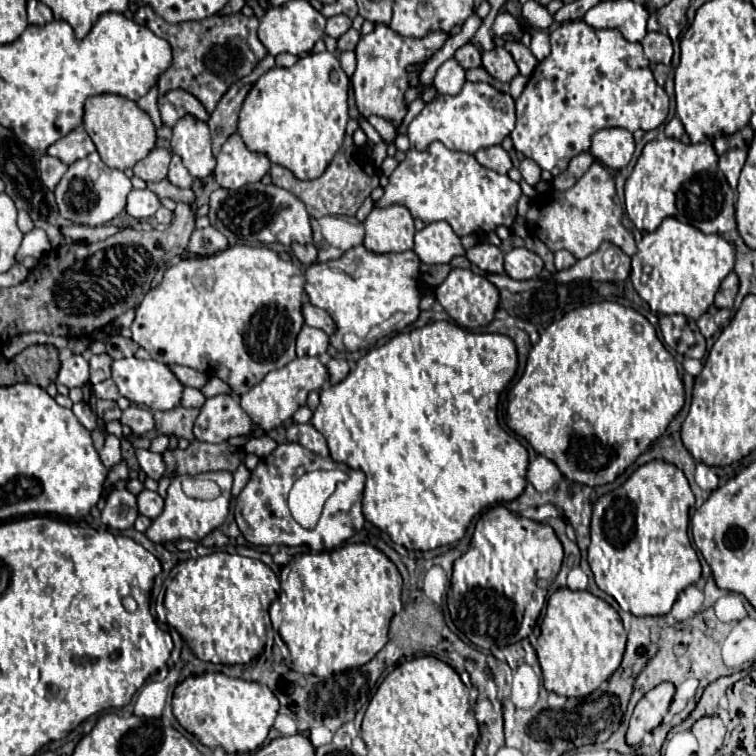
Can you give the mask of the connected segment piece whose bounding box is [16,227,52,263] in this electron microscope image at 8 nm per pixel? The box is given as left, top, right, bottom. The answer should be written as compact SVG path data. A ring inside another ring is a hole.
M32 229L30 233L24 235L24 241L20 245L20 251L18 251L18 263L24 259L24 257L36 257L36 259L42 259L48 251L50 251L50 243L48 243L48 235L44 229Z

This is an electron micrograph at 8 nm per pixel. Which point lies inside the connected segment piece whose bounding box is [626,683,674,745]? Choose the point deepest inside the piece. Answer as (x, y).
(652, 707)

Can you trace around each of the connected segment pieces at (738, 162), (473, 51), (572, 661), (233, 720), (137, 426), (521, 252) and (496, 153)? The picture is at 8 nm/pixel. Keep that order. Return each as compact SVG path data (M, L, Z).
M730 149L724 155L720 155L720 171L726 175L728 183L732 189L738 187L738 175L742 171L742 165L746 161L746 151L744 149Z
M464 43L458 51L456 51L456 55L454 55L456 59L458 59L458 63L464 67L464 69L472 69L472 67L480 67L480 51L478 51L478 47L474 45L474 43Z
M568 587L550 595L548 613L540 625L536 647L544 687L548 691L564 697L590 695L620 667L624 647L626 631L622 619L606 601L588 591L572 591Z
M204 673L190 675L178 683L173 693L172 711L178 723L202 745L210 749L220 745L226 753L252 753L264 743L274 725L278 699L262 683L232 679L224 673Z
M130 405L120 419L122 425L128 425L136 435L146 435L150 431L154 431L154 417L152 411L146 407L138 407L138 405Z
M520 247L520 249L512 249L506 255L504 267L512 279L532 279L542 273L544 261L534 251Z
M492 145L486 149L480 149L476 153L476 159L480 165L494 169L496 173L508 173L512 169L512 159L510 155L502 149L502 145Z

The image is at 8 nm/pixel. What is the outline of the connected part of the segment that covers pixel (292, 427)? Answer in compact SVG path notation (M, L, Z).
M290 423L286 427L286 437L288 441L300 443L302 447L310 449L312 453L320 455L320 457L328 457L328 447L326 447L326 439L310 425L300 425L300 423Z

